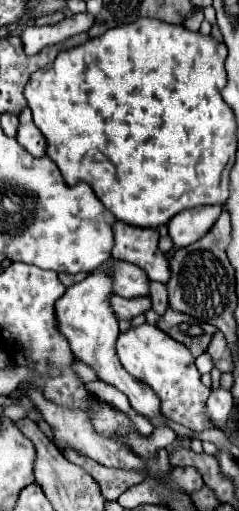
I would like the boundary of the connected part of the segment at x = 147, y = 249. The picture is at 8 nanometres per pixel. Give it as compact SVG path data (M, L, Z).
M120 221L112 225L114 247L112 257L130 261L138 265L152 281L166 283L168 281L168 259L158 251L158 231L156 229L140 229Z

